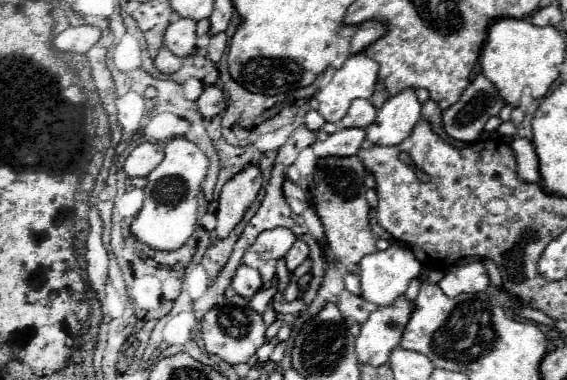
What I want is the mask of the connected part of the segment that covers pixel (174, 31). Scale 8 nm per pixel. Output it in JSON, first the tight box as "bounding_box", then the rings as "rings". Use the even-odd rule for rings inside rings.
{"bounding_box":[164,18,196,58],"rings":[[[190,18],[172,22],[164,34],[164,46],[180,58],[190,56],[196,50],[196,22]]]}

